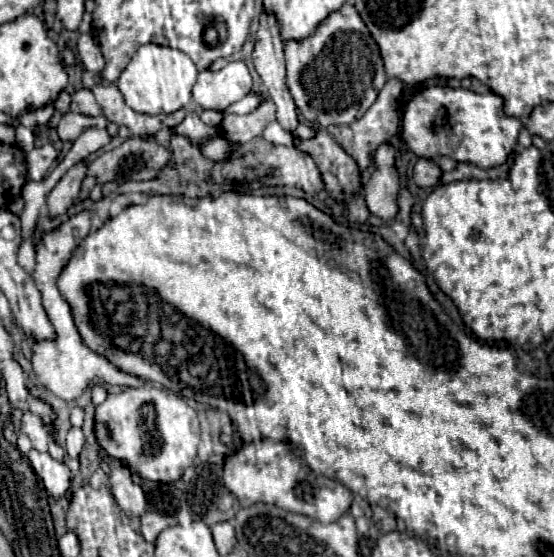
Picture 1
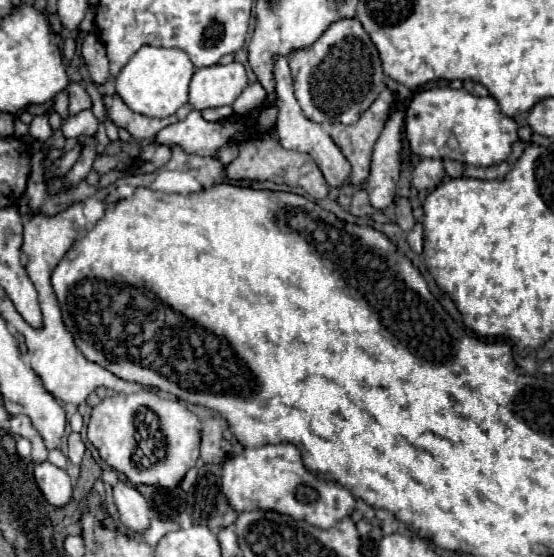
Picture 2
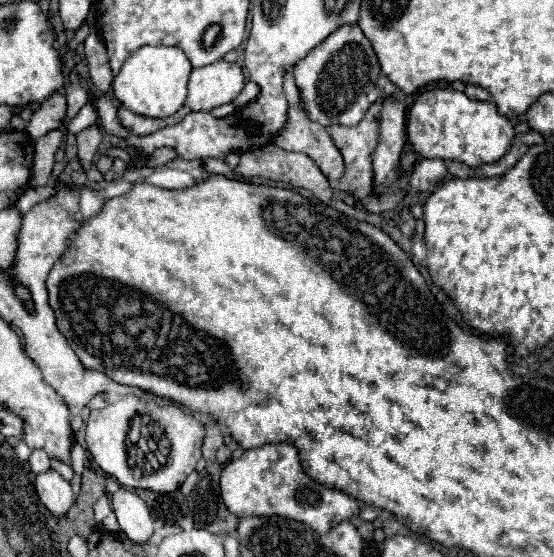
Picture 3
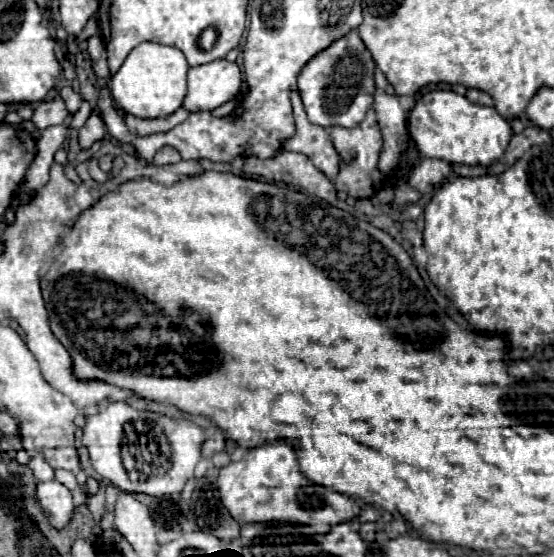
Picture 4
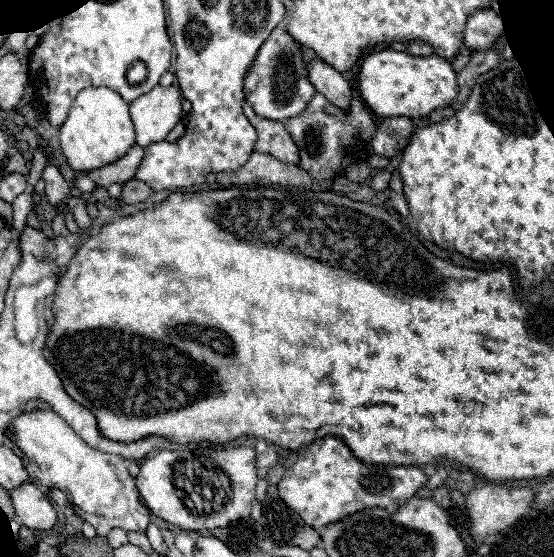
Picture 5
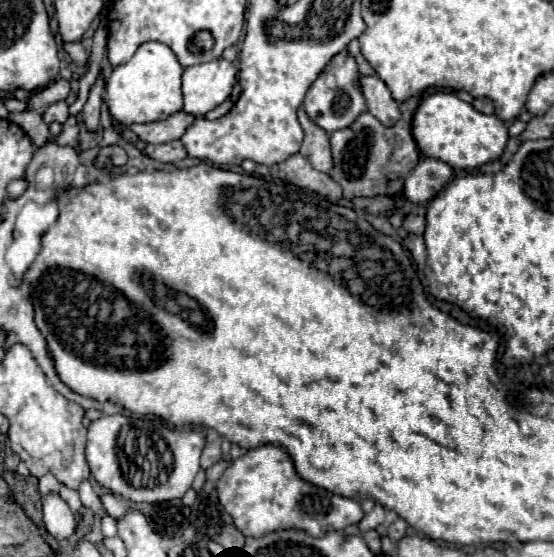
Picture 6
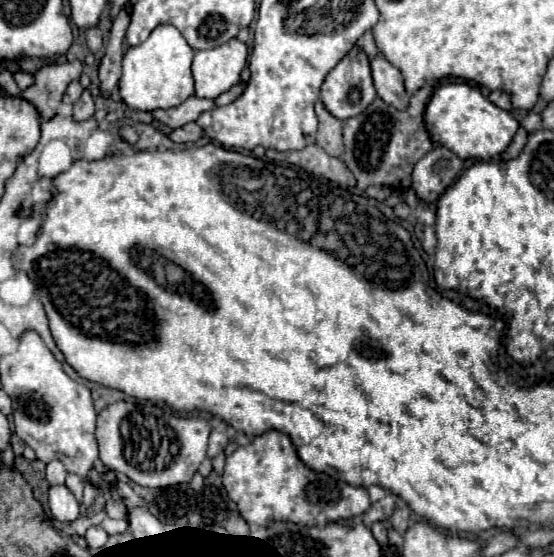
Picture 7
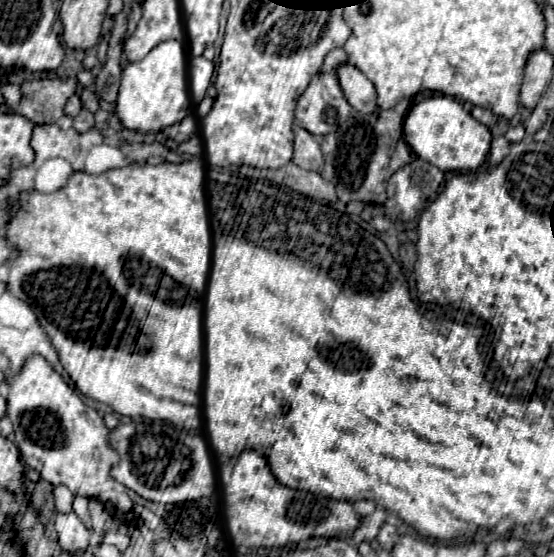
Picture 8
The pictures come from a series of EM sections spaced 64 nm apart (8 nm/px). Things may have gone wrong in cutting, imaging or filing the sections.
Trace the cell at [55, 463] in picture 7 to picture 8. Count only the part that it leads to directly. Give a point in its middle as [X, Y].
[64, 497]

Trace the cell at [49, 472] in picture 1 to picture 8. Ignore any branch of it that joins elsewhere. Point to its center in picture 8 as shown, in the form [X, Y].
[73, 535]

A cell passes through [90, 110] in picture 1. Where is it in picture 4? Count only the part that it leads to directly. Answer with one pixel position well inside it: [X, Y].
[73, 100]

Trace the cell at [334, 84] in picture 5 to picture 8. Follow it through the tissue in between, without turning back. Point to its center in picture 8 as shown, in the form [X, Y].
[358, 88]

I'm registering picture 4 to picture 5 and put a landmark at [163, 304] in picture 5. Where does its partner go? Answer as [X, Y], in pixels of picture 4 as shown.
[161, 269]

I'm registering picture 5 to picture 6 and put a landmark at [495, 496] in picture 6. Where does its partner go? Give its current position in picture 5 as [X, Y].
[550, 422]

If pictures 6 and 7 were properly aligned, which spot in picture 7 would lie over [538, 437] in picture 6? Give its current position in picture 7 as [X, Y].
[544, 428]

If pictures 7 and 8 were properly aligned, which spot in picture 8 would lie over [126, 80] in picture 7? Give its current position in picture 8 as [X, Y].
[125, 96]

